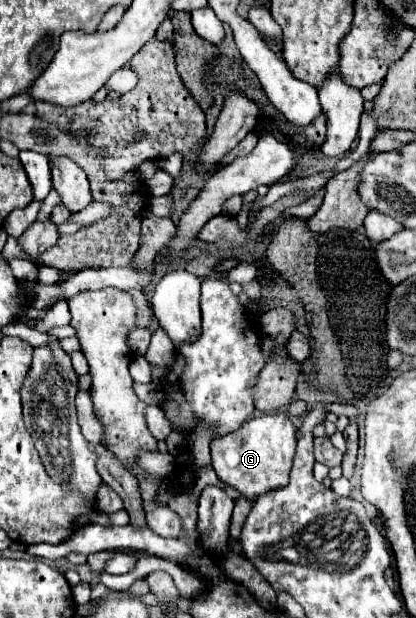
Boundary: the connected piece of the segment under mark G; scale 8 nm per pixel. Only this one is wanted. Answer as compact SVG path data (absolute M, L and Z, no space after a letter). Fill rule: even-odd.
M261 415L243 423L235 433L213 437L211 461L217 477L237 489L247 501L255 501L267 491L285 487L295 455L295 431L297 427L291 423L289 415Z

